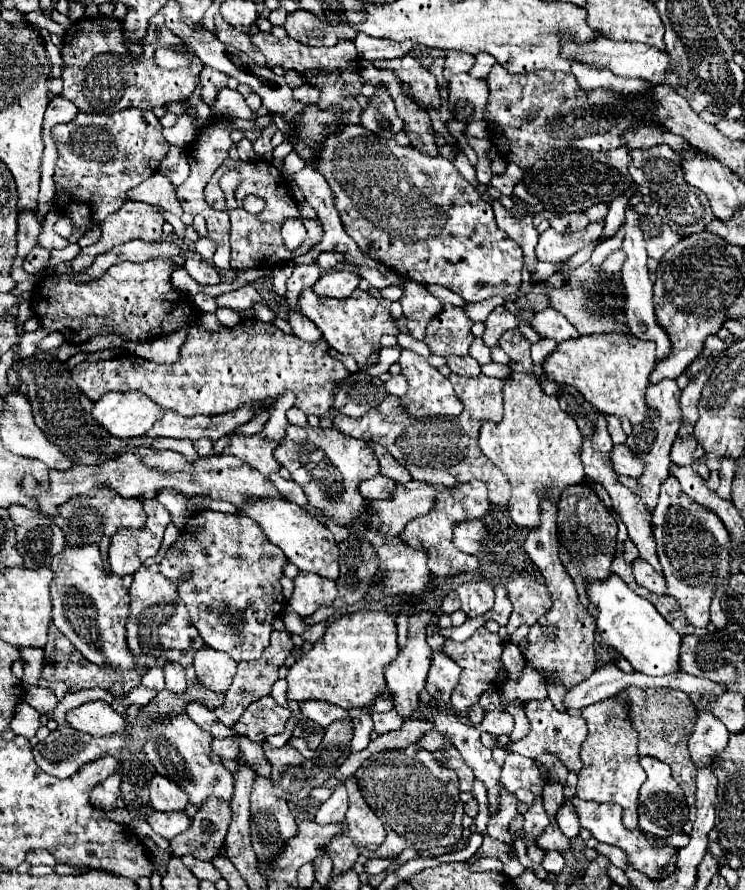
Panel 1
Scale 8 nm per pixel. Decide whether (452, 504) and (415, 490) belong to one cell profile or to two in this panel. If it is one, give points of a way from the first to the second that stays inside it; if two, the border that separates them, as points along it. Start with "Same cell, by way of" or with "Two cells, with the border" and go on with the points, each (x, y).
Two cells, with the border (399, 535), (410, 521), (430, 513), (435, 507), (435, 502), (438, 501), (439, 494), (452, 494), (461, 487), (461, 484)

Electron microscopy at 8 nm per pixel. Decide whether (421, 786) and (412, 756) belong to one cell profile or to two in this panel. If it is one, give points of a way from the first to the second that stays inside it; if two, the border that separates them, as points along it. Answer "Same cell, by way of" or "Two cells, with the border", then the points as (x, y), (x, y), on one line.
Same cell, by way of (419, 771)

